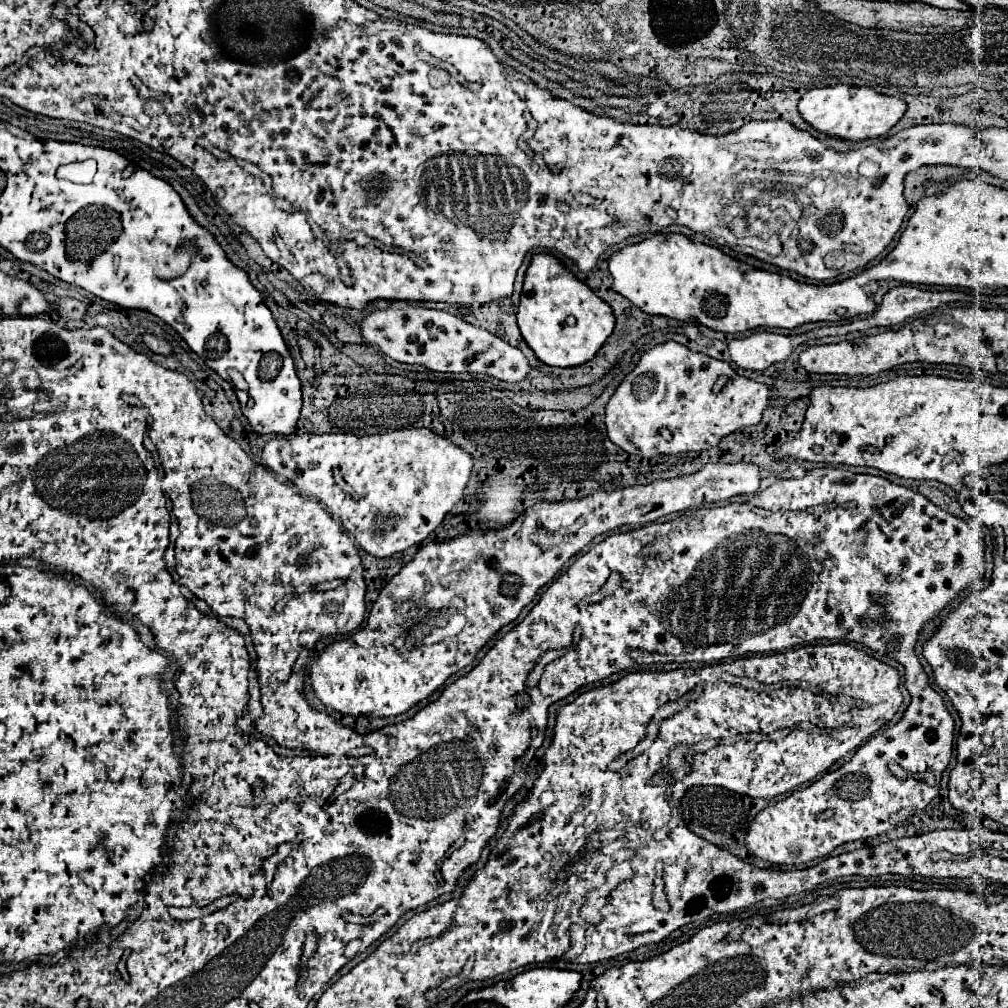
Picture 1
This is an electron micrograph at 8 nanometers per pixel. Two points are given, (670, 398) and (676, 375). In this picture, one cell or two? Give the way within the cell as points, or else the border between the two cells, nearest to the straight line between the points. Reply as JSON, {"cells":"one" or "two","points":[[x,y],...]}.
{"cells":"one","points":[[673,385]]}

